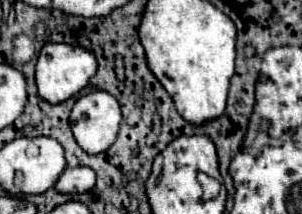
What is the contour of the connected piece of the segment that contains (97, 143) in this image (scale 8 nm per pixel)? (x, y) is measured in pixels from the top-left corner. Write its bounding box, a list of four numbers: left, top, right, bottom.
[70,91,120,155]

